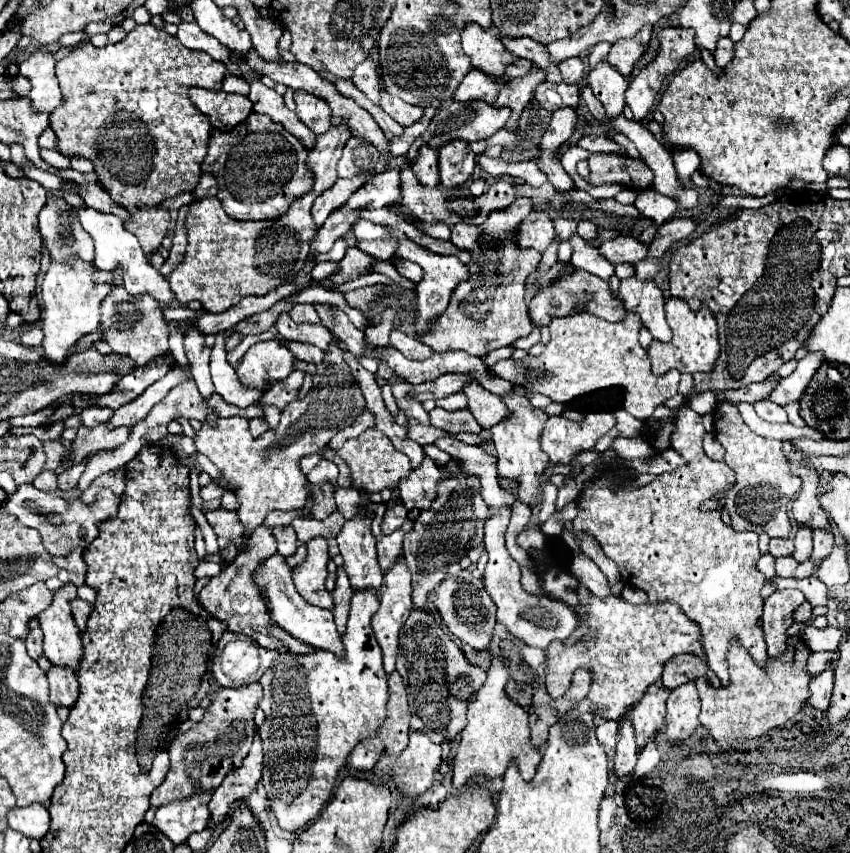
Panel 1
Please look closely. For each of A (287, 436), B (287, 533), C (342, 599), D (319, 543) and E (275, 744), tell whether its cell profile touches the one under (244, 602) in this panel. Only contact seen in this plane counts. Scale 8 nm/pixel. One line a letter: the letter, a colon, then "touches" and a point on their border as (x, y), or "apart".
A: touches (255, 530)
B: touches (275, 539)
C: apart
D: apart
E: touches (297, 653)

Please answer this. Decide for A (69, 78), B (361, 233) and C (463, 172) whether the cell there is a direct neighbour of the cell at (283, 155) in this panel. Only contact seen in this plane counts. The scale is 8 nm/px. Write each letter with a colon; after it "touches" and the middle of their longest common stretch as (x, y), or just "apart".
A: touches (206, 149)
B: apart
C: apart

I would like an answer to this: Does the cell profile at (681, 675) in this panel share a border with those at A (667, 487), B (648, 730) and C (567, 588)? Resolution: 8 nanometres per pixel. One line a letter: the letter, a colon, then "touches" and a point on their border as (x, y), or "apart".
A: touches (711, 670)
B: touches (664, 685)
C: touches (675, 656)

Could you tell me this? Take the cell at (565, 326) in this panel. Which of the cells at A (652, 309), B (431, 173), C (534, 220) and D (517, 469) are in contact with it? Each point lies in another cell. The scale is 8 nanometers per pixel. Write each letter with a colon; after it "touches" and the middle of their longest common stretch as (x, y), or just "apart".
A: touches (637, 315)
B: apart
C: apart
D: touches (521, 385)

